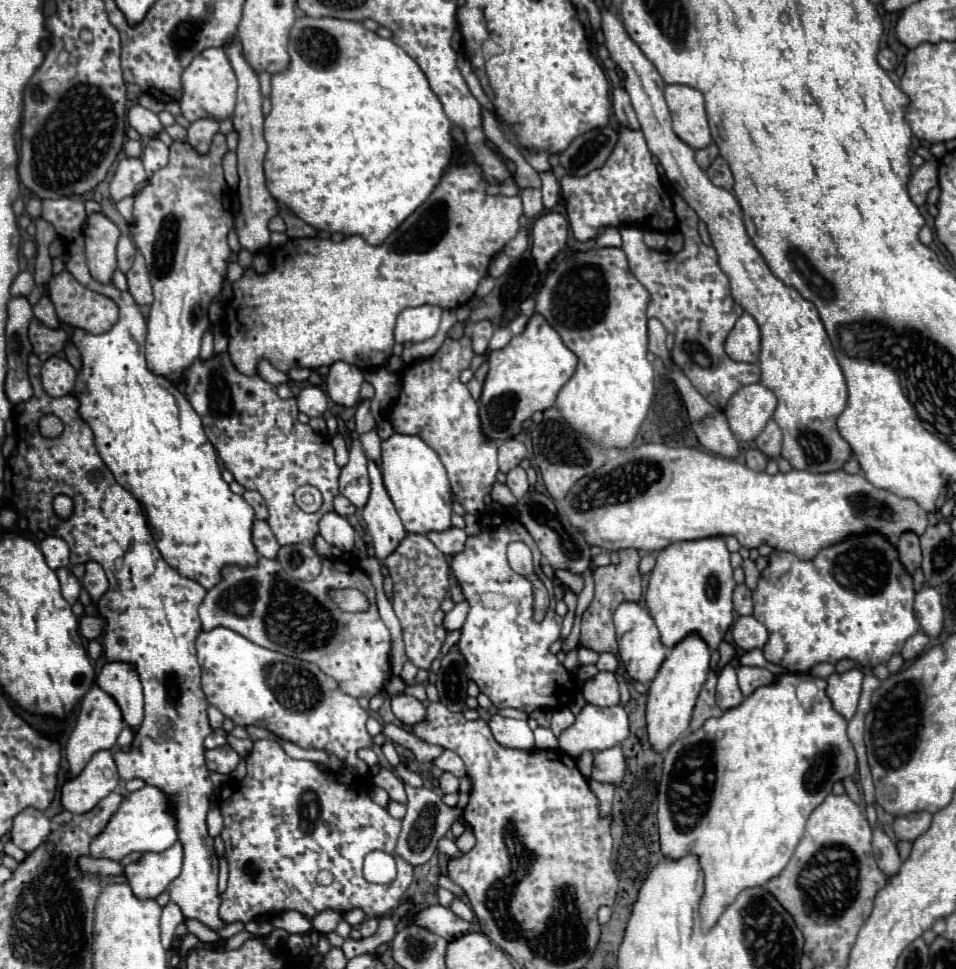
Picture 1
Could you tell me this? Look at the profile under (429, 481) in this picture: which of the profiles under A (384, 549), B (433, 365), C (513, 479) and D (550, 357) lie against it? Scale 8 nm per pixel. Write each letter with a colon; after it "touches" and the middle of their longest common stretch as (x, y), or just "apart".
A: touches (392, 500)
B: touches (434, 451)
C: apart
D: apart

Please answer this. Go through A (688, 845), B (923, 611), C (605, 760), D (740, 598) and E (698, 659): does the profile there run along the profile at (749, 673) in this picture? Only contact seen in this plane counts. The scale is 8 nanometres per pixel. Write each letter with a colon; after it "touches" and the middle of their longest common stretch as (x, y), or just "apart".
A: touches (761, 686)
B: apart
C: apart
D: apart
E: apart

